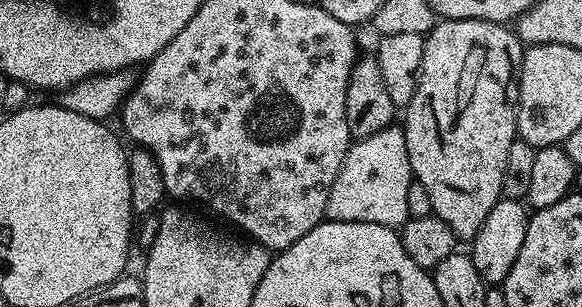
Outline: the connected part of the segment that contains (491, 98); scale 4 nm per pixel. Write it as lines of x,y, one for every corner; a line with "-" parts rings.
447,18
424,35
423,64
417,75
415,96
404,107
403,129
413,177
427,191
433,214
459,240
472,240
487,212
503,197
503,168
507,151
518,137
517,97
521,75
523,43
508,25
470,18

